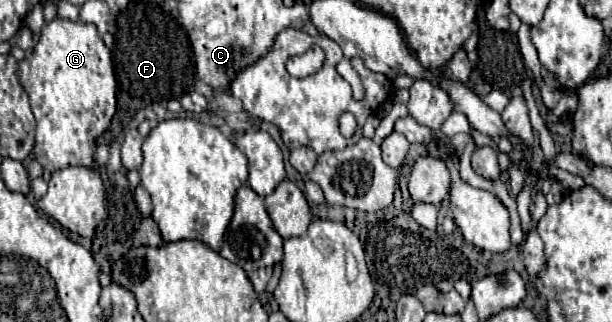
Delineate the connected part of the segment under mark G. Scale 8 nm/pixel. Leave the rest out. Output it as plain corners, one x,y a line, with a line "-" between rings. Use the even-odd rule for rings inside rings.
60,17
52,19
42,27
40,41
26,55
26,59
18,61
18,79
20,85
26,87
32,113
36,117
36,145
34,145
36,161
50,173
64,169
68,165
82,165
98,171
100,163
94,159
96,139
110,127
112,117
116,113
116,77
114,77
112,53
104,45
102,37
96,33
96,27
84,25
80,21
74,23

